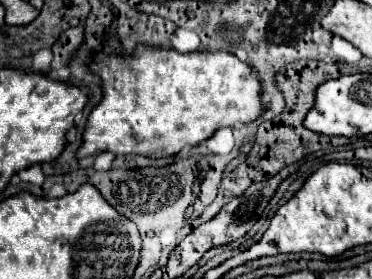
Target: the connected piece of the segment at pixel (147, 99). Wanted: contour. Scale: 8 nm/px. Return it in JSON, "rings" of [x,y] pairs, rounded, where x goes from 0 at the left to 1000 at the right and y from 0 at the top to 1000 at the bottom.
{"rings":[[[371,158],[344,201],[263,201],[242,251],[274,280],[274,366],[237,416],[204,566],[285,538],[306,559],[473,559],[489,530],[559,502],[586,459],[677,437],[710,394],[699,287],[624,186],[489,194],[468,172]]]}

